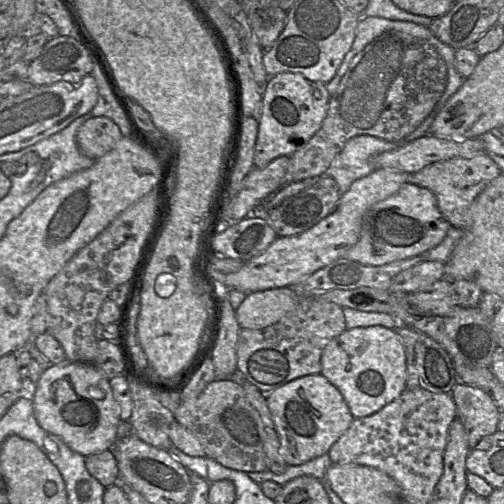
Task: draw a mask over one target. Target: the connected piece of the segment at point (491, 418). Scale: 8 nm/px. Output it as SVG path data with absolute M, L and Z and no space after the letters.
M456 383L451 396L457 407L470 449L498 430L500 410L489 392L464 383Z

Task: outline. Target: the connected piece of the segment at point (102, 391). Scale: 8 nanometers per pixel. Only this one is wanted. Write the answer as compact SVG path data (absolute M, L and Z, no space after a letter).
M93 363L50 364L32 386L30 396L38 424L47 432L59 437L73 451L87 457L112 449L120 422L120 406L114 399L109 379Z

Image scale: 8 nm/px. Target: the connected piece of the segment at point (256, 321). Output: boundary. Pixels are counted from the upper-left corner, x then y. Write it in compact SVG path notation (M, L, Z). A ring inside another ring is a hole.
M292 287L247 293L236 309L237 322L241 328L266 328L293 310L303 297L305 296L300 296Z

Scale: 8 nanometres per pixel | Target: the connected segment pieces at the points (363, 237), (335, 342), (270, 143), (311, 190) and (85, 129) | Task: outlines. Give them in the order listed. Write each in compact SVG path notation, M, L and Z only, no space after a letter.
M411 183L403 184L390 197L374 204L364 215L359 240L344 258L372 266L384 265L426 253L437 246L451 227L438 208L435 194Z
M360 326L344 330L324 347L323 374L343 395L354 418L371 415L396 399L407 388L407 360L396 330Z
M298 73L270 76L263 88L262 114L255 145L254 167L264 168L280 156L290 156L319 130L328 111L330 94L326 84L313 82Z
M322 175L300 194L267 211L266 221L278 237L297 235L332 213L341 196L336 181Z
M100 116L84 122L76 133L76 143L82 155L97 160L114 148L123 137L118 125Z

